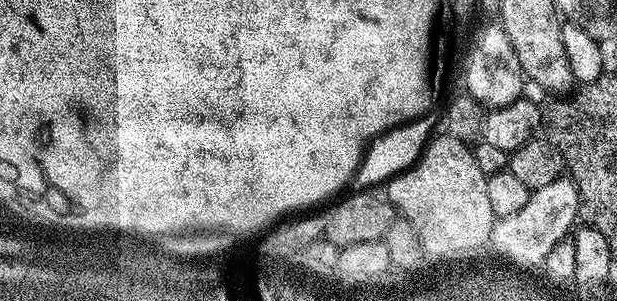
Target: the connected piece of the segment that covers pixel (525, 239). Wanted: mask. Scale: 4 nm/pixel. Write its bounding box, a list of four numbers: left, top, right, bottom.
[489,177,578,269]

